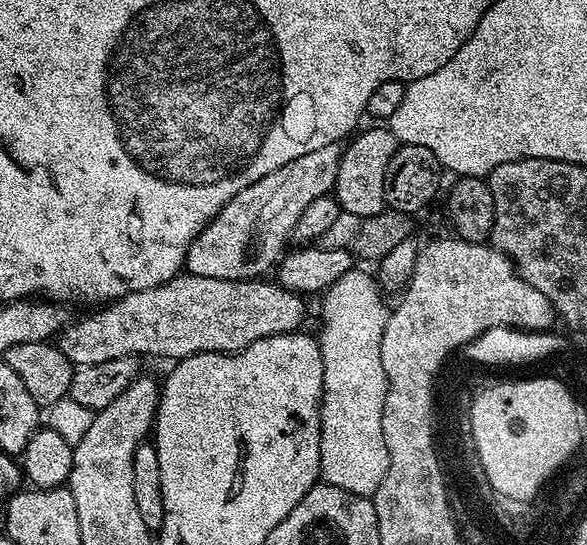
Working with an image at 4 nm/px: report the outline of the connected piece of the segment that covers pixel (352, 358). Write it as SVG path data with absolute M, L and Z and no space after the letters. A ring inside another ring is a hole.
M356 267L341 275L337 283L322 294L323 300L323 330L317 333L319 350L323 356L323 404L319 407L321 419L321 463L319 472L322 480L333 487L341 487L341 491L353 491L353 495L371 497L381 487L381 479L385 479L385 471L389 471L389 447L385 447L385 431L381 427L383 408L385 407L385 395L387 394L387 376L385 375L385 363L381 361L381 343L385 335L385 327L389 316L389 305L386 305L385 294L379 287L379 282L374 276L362 273L362 268Z

